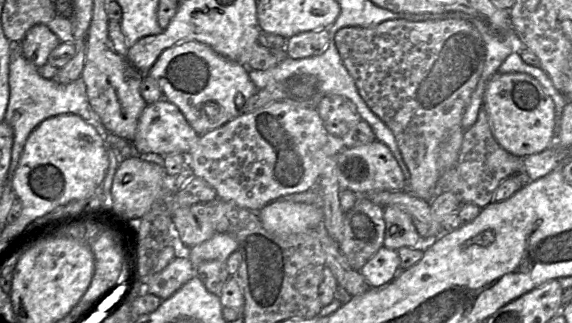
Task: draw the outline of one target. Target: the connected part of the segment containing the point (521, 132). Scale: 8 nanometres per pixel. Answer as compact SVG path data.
M496 73L486 86L483 107L494 138L510 154L524 158L539 154L554 144L555 104L532 76Z

